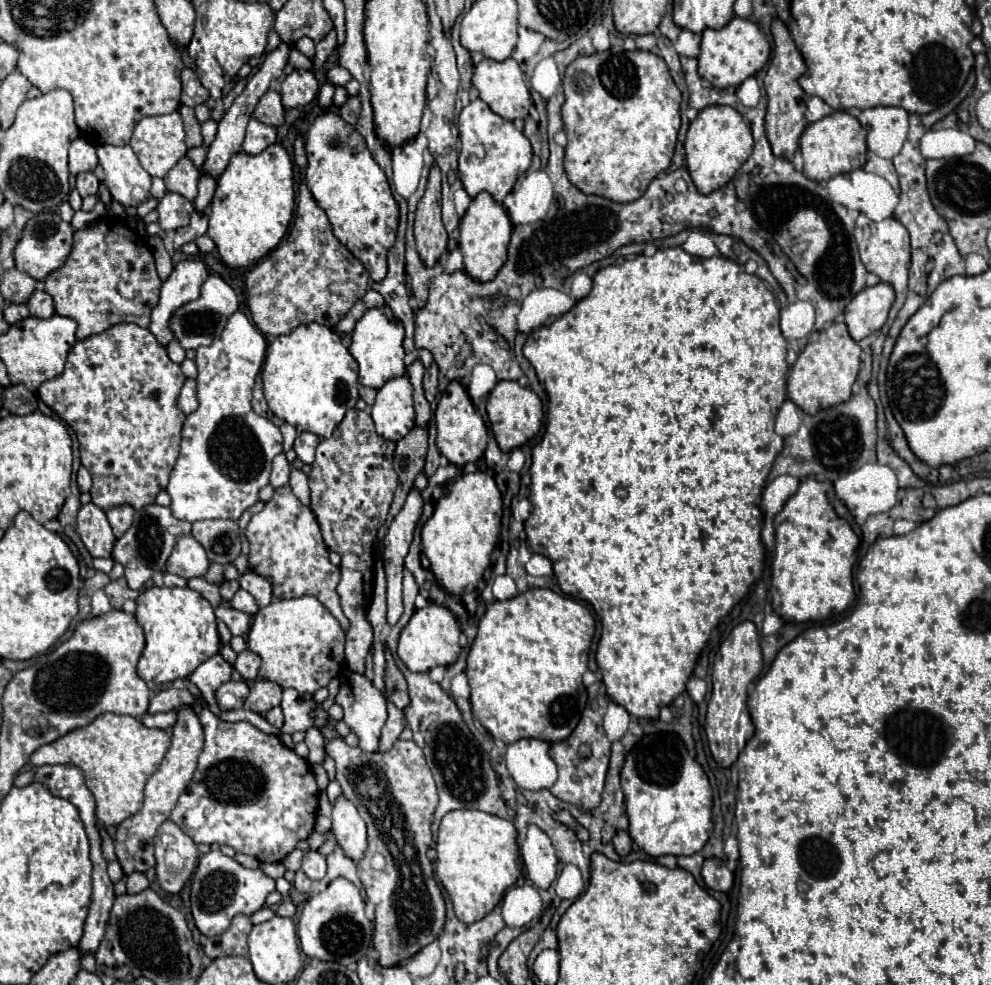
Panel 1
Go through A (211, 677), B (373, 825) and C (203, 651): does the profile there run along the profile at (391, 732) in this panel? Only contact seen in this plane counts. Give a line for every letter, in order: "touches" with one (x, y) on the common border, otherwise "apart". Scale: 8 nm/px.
A: apart
B: touches (388, 749)
C: apart

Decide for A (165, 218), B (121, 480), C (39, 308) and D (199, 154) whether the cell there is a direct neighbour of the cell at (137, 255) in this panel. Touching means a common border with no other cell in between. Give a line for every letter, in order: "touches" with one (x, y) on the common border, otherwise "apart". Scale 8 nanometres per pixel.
A: apart
B: touches (114, 325)
C: touches (51, 297)
D: apart

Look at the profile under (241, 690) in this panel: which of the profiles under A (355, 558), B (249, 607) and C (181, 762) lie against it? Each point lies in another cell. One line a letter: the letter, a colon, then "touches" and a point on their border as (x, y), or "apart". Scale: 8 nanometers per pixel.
A: apart
B: apart
C: apart

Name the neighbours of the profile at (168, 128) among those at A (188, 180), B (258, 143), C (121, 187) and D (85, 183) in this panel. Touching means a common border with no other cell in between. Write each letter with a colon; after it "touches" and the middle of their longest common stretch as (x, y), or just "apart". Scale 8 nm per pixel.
A: touches (173, 166)
B: apart
C: touches (139, 161)
D: apart

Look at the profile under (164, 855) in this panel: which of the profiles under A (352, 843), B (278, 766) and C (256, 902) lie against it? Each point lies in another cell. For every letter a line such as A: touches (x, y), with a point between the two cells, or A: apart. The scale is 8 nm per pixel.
A: apart
B: touches (183, 831)
C: touches (195, 868)

